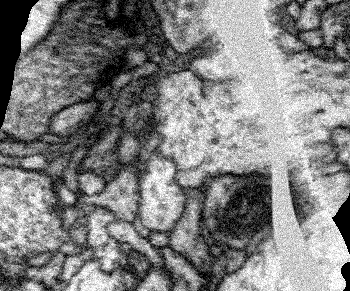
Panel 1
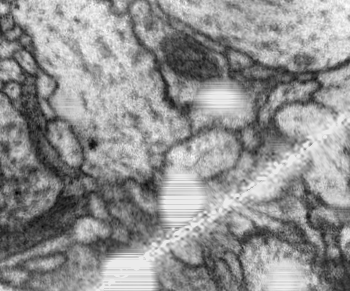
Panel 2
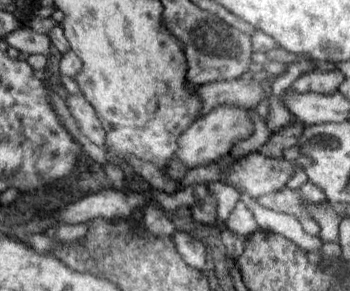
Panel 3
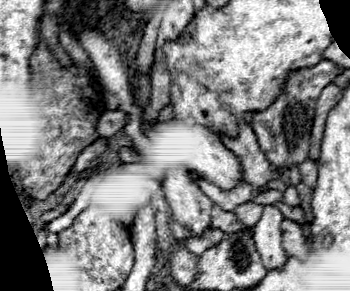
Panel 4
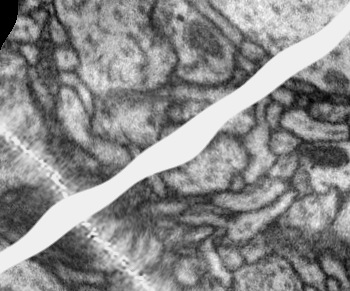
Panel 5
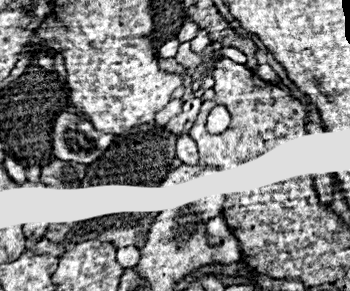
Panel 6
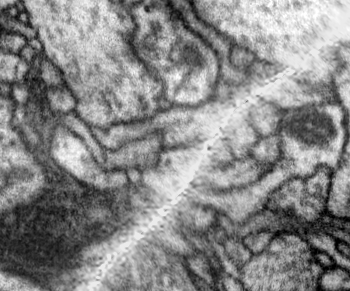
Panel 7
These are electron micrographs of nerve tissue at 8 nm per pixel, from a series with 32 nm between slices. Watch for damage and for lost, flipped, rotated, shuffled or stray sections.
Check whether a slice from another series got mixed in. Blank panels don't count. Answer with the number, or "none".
6

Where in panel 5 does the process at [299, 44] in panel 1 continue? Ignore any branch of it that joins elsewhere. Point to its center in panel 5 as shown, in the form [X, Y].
[66, 60]

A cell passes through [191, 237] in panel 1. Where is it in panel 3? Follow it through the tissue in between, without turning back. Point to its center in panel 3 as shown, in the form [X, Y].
[240, 92]

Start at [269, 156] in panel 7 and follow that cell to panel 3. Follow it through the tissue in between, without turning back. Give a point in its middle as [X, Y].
[281, 140]

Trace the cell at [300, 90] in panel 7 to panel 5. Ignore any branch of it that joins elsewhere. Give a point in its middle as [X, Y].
[308, 129]

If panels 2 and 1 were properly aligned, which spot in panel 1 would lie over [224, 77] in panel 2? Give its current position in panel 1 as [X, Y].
[224, 236]

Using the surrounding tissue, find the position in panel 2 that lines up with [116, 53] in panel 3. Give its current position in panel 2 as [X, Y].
[91, 69]

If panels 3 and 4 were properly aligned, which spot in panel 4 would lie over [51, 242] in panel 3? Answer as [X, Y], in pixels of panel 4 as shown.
[50, 31]

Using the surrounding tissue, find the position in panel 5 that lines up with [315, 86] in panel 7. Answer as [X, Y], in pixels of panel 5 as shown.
[331, 125]

